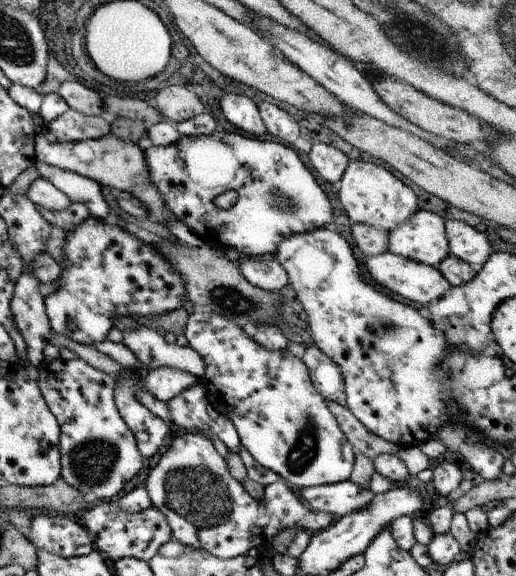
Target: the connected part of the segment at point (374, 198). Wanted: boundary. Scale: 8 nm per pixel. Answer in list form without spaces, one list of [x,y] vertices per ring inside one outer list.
[[[349,159],[347,168],[337,183],[339,200],[353,223],[362,223],[389,233],[420,210],[415,192],[397,176],[379,164]]]

